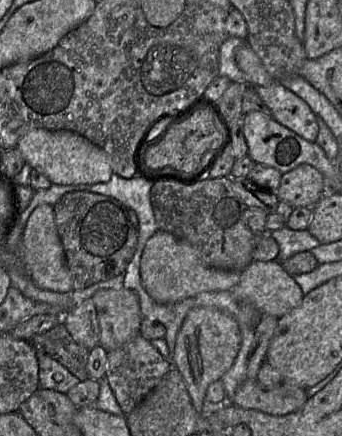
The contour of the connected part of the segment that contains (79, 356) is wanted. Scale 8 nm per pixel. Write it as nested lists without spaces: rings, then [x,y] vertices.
[[[64,323],[35,335],[29,342],[36,352],[42,352],[58,361],[80,381],[88,378],[90,350],[74,341]]]

